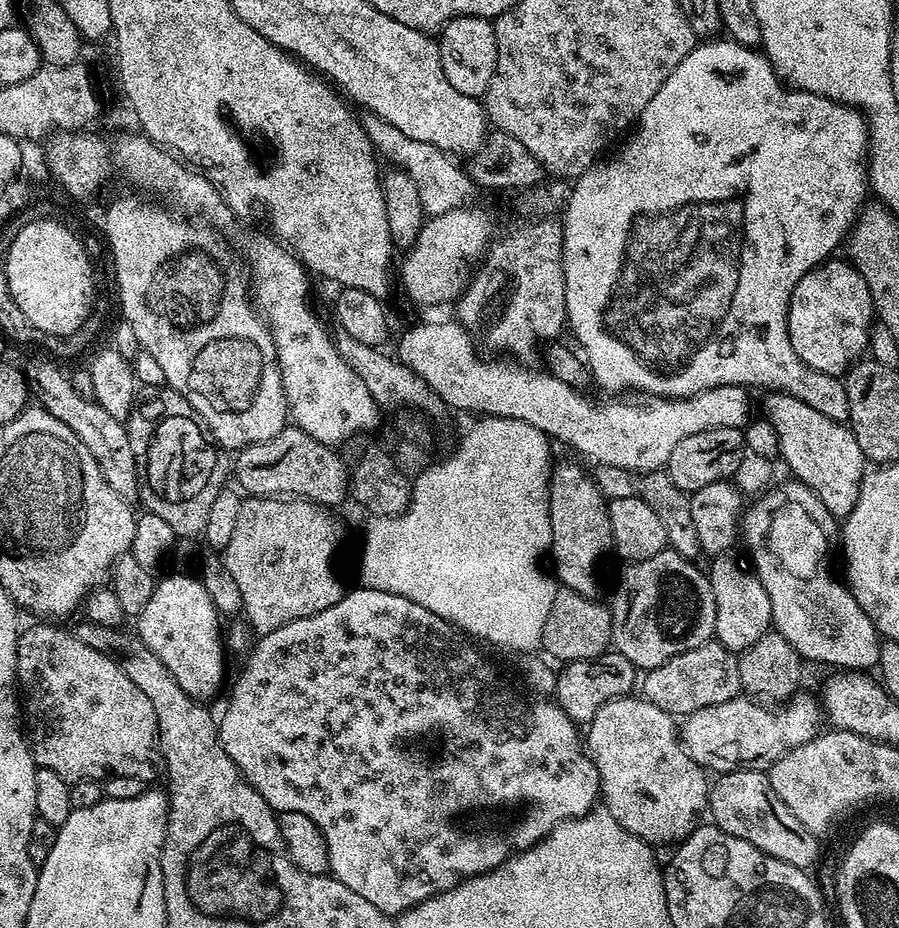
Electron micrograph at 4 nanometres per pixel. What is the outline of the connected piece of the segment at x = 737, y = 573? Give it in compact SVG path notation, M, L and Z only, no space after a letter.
M721 554L711 561L712 572L711 582L714 590L714 606L716 607L716 631L715 639L719 640L722 646L729 648L731 652L742 653L749 648L758 638L762 638L773 627L772 607L770 598L773 593L760 581L755 571L744 572L744 568L736 560L731 560L731 555Z

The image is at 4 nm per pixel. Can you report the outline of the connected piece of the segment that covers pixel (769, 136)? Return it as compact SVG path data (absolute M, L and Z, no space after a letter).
M712 38L697 43L691 54L678 62L674 74L670 74L670 78L662 82L658 94L650 98L632 134L632 141L613 160L605 164L597 162L579 176L575 181L576 188L574 184L562 212L562 263L568 311L566 322L570 332L572 328L576 335L575 343L579 351L586 357L591 379L595 383L597 380L608 394L624 394L627 388L633 388L636 391L633 393L669 400L682 400L702 390L731 384L739 384L749 390L768 388L806 402L806 406L818 410L818 414L826 418L847 421L850 398L843 379L806 366L806 362L794 354L788 333L788 307L794 286L802 282L807 272L829 259L839 244L841 247L869 195L868 121L864 119L864 113L859 108L839 104L837 100L813 92L789 90L763 51L738 44L731 38Z

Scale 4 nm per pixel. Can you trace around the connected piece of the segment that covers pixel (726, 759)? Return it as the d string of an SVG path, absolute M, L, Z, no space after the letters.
M741 694L718 706L706 706L702 710L691 712L689 716L683 717L682 739L690 758L694 758L694 762L709 773L739 772L742 766L764 770L775 760L782 758L782 754L786 754L790 749L810 742L821 731L820 720L822 724L822 708L817 697L815 700L812 696L797 694L783 701L779 706L769 707L767 703L761 702L759 699L749 698L747 695Z

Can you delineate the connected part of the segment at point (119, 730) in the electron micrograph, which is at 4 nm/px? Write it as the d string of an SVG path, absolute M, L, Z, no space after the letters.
M52 622L32 623L36 624L30 625L25 632L23 629L16 638L16 678L22 693L22 720L26 725L28 750L37 765L54 770L54 774L69 782L100 782L109 776L151 782L159 772L161 775L158 729L150 698L146 698L146 694L142 694L142 690L126 678L120 666L110 657L98 654L94 646L86 646L86 642L78 639L69 629L67 632L64 628L55 628Z

